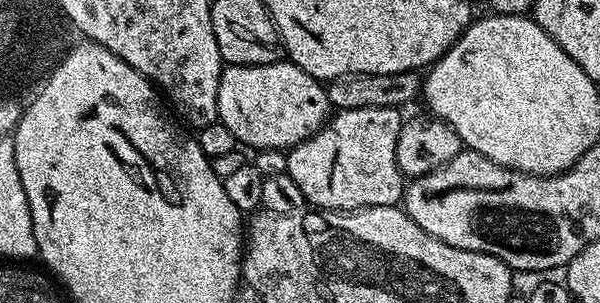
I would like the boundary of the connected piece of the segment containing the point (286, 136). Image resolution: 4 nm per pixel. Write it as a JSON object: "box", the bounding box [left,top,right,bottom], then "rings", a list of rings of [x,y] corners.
{"box":[214,60,330,151],"rings":[[[281,60],[265,66],[229,66],[220,71],[220,80],[214,86],[214,103],[218,120],[234,132],[237,143],[245,147],[253,146],[253,151],[265,150],[289,151],[302,144],[310,136],[314,136],[330,117],[328,91],[325,83],[319,78],[310,76],[302,68],[298,68],[291,60]]]}

